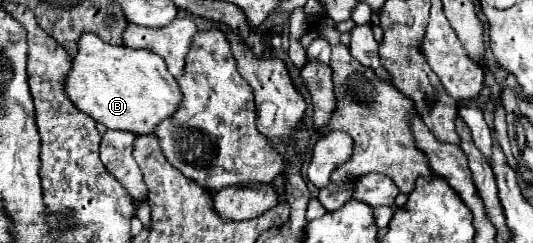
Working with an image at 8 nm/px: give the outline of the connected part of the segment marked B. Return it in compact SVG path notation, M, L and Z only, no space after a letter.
M86 33L80 37L78 55L72 59L72 71L66 83L68 97L94 121L108 129L130 131L134 135L154 133L156 127L172 117L182 103L182 91L174 75L166 69L160 55L148 49L112 47L100 37Z

